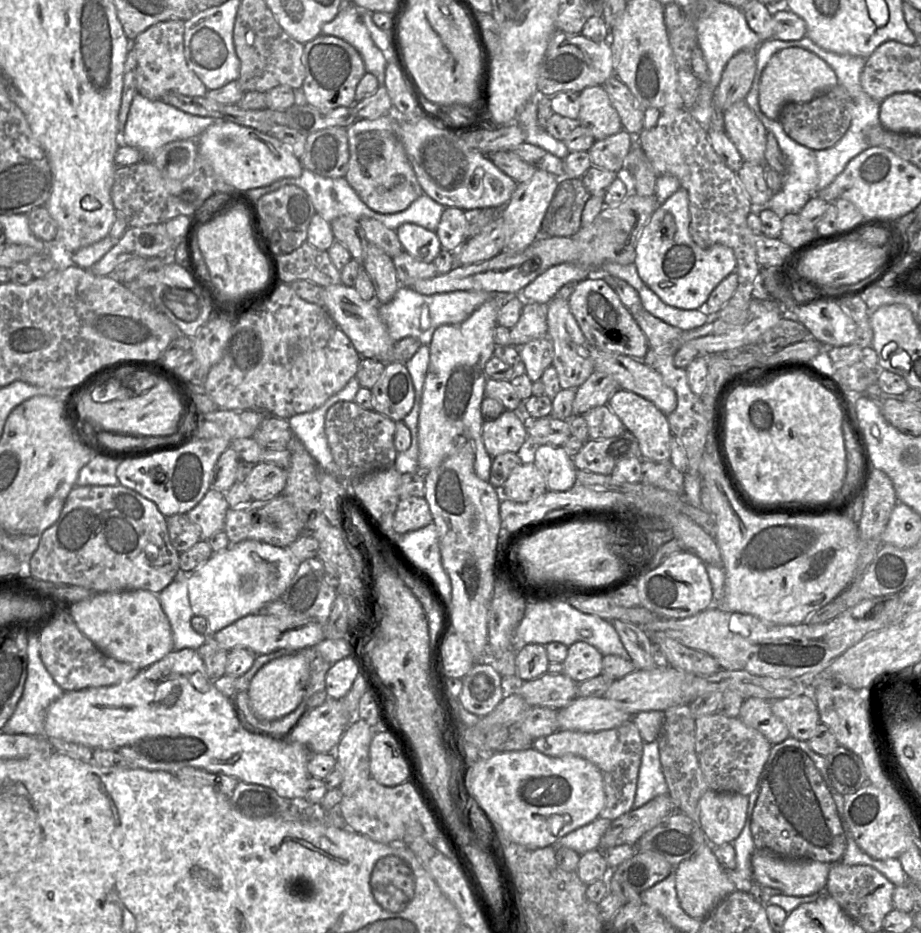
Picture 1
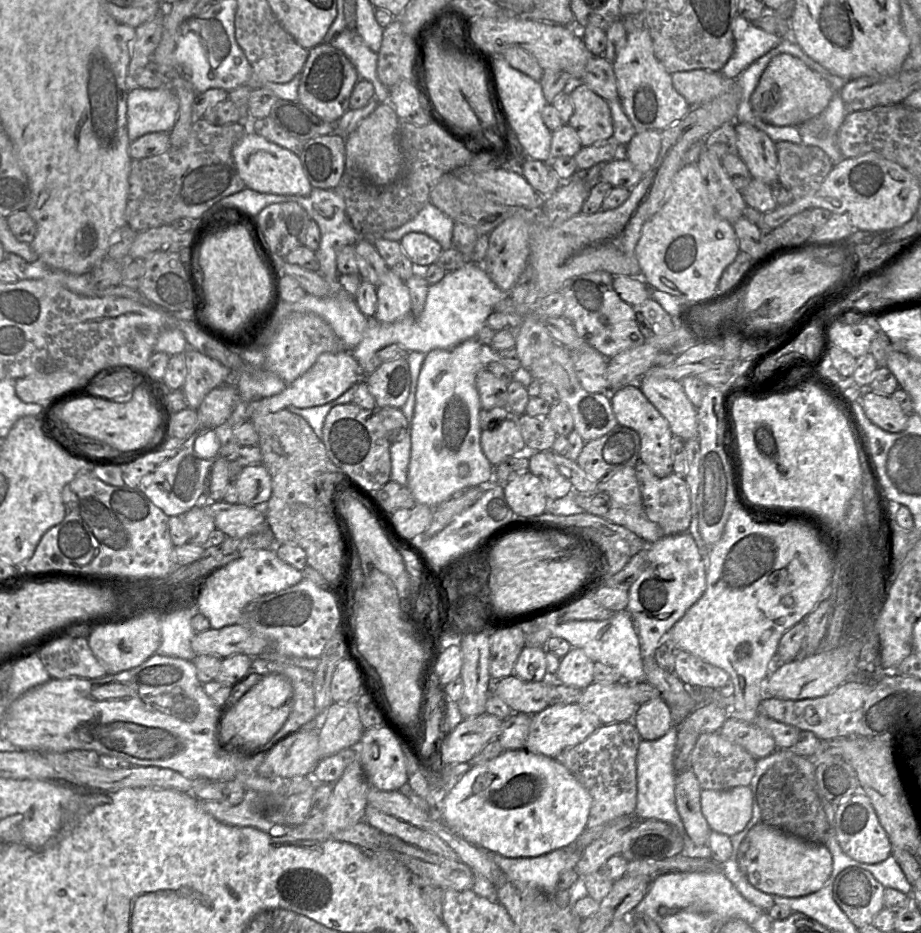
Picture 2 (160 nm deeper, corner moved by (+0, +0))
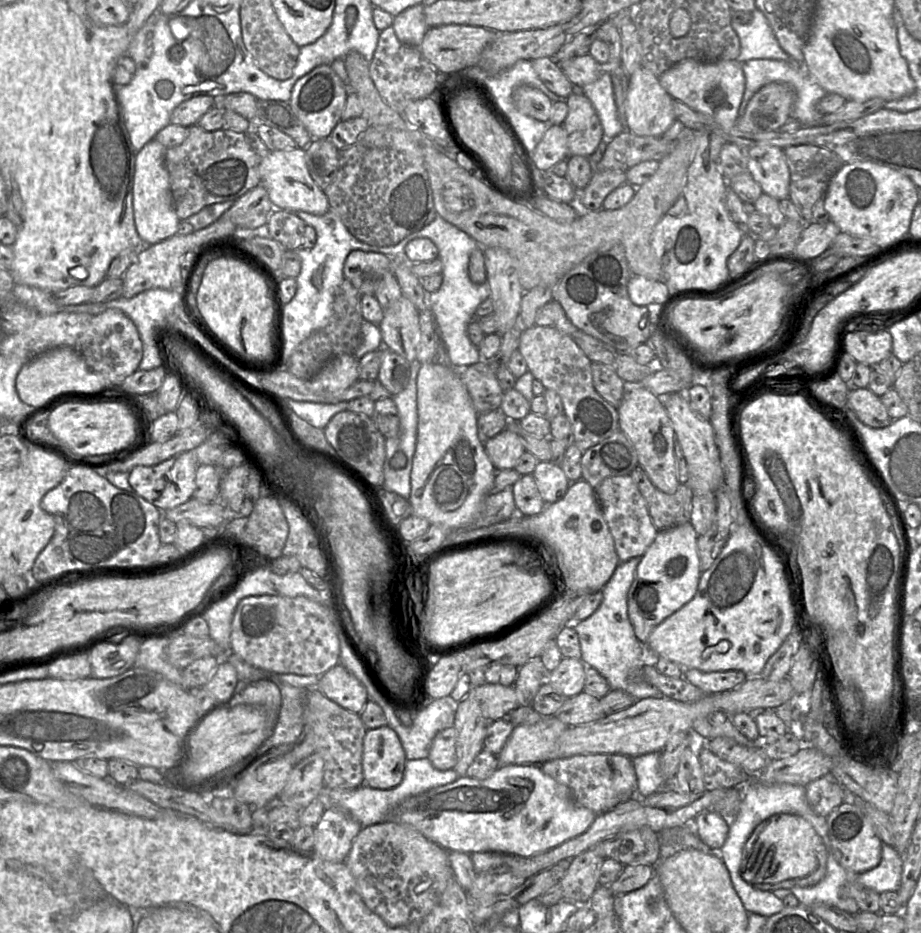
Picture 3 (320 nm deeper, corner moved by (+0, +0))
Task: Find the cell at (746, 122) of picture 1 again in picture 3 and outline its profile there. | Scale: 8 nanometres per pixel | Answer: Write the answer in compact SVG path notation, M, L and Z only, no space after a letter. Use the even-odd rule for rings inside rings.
M758 145L749 148L747 171L767 195L780 201L789 198L790 171L782 148Z

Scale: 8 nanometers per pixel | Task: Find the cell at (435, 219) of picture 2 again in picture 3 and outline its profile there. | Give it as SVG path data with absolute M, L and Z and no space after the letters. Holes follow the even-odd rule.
M439 215L421 230L411 233L409 242L415 238L430 239L439 251L438 258L442 262L442 284L437 291L428 294L429 309L432 311L439 337L446 347L451 366L464 369L481 360L478 347L468 337L467 327L476 319L475 312L478 306L490 297L487 281L475 284L468 274L470 255L480 245L467 233Z

